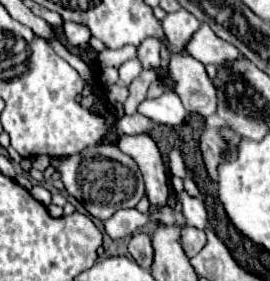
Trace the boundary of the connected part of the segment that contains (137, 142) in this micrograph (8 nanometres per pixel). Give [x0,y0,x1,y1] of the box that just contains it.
[118,133,170,207]

